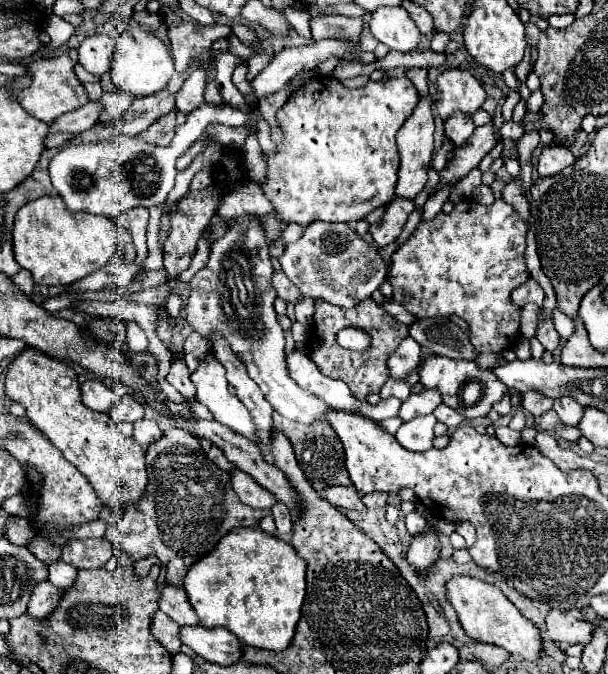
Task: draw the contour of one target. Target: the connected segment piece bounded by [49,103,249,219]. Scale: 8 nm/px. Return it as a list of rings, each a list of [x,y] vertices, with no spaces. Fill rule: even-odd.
[[[203,103],[187,115],[187,123],[177,129],[173,141],[167,147],[149,145],[129,135],[119,135],[115,141],[71,145],[51,159],[51,183],[69,211],[87,211],[93,215],[105,215],[115,219],[117,215],[133,207],[161,207],[175,185],[175,161],[191,147],[193,141],[205,137],[205,127],[209,123],[239,127],[247,123],[247,119],[249,115],[233,105],[209,107],[209,103]]]

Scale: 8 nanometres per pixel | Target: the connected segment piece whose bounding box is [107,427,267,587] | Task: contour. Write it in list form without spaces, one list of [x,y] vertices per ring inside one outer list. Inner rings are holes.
[[[171,427],[147,449],[147,489],[137,503],[129,503],[121,521],[107,531],[107,539],[133,561],[155,555],[167,569],[167,583],[181,587],[187,569],[205,557],[223,535],[235,527],[255,527],[267,511],[243,505],[231,487],[231,475],[221,471],[201,449],[201,437]]]

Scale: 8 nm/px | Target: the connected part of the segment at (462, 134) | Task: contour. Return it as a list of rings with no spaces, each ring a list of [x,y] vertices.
[[[461,111],[453,113],[447,121],[445,121],[445,137],[455,145],[455,147],[461,147],[467,137],[471,137],[475,129],[475,123],[471,121],[471,117],[463,115]]]

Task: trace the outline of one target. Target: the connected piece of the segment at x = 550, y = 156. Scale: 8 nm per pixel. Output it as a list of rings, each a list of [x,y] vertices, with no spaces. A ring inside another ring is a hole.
[[[547,145],[543,147],[541,155],[539,155],[539,163],[537,163],[537,171],[541,177],[549,177],[555,173],[561,173],[567,165],[575,163],[575,155],[565,147],[557,147],[557,145]]]

